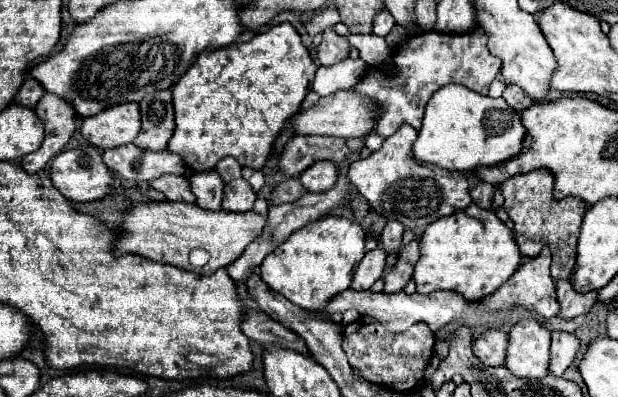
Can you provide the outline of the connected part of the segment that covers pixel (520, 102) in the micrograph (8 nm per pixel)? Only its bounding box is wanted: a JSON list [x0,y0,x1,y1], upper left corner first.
[503,84,533,110]

